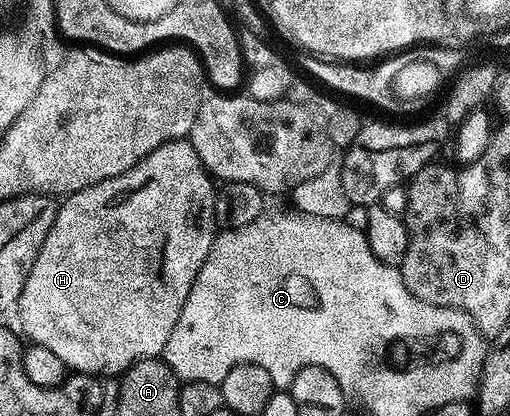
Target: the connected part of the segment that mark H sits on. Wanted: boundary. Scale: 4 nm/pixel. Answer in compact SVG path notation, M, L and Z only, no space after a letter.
M186 139L169 141L156 147L156 151L136 163L136 167L124 171L124 175L104 179L104 183L96 183L92 187L84 187L69 194L59 204L56 223L52 223L52 231L48 231L48 239L44 239L44 247L40 247L36 263L32 263L32 271L28 271L24 291L16 306L16 314L18 313L22 320L21 332L26 332L33 344L48 347L48 351L53 351L59 357L60 363L66 365L67 370L88 373L99 379L114 376L117 378L138 361L149 357L161 358L165 354L168 338L172 335L172 327L176 327L176 319L180 319L180 311L184 311L184 303L188 303L188 291L192 291L192 283L196 283L196 275L200 275L200 267L204 267L204 259L208 259L208 251L212 251L214 238L220 232L216 223L217 198L215 178L211 177L200 155L196 155L196 151Z

